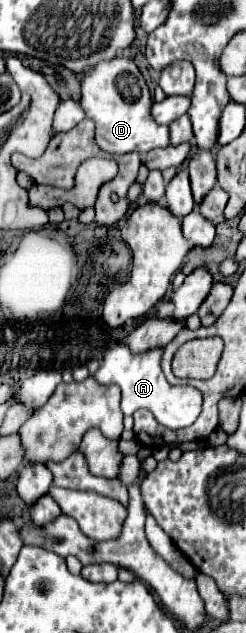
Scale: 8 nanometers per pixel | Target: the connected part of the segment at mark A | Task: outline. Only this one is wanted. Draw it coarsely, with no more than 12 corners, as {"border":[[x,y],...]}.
{"border":[[163,347],[105,351],[93,377],[121,387],[121,409],[149,409],[169,429],[203,407],[189,385],[169,385]]}

